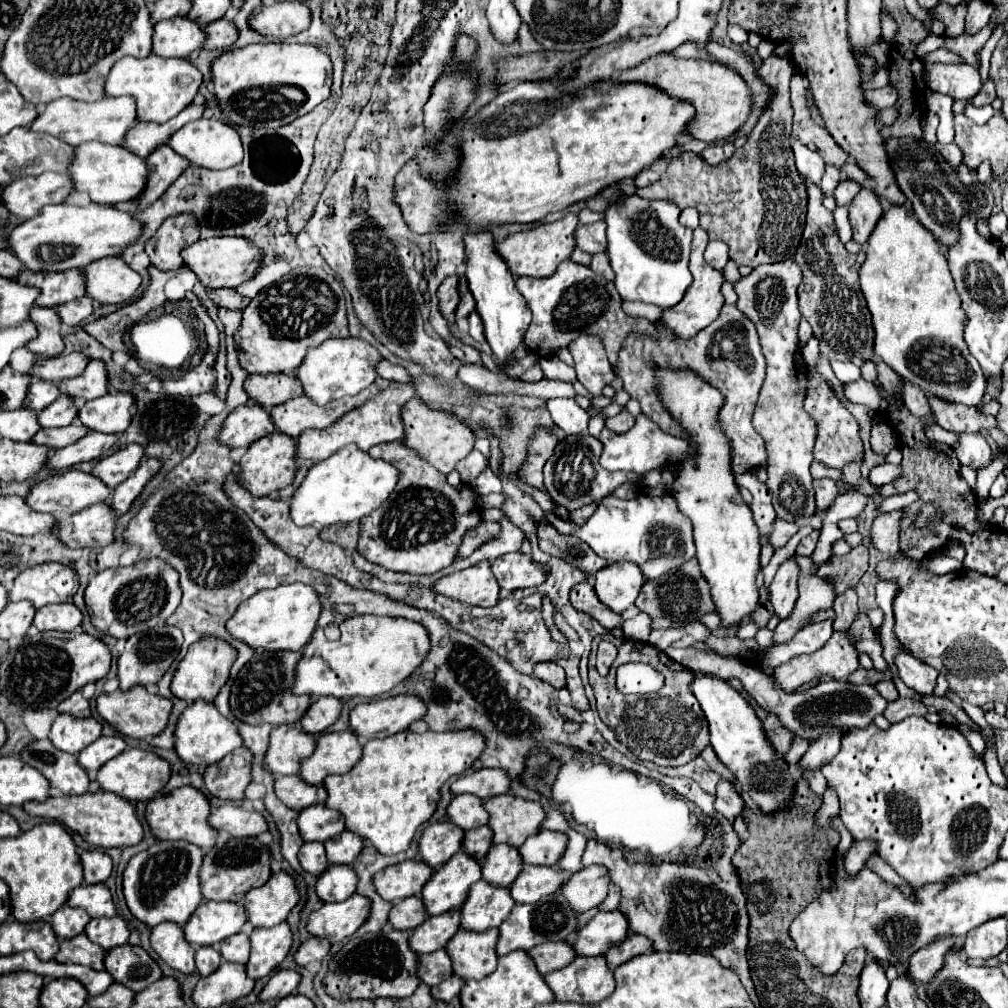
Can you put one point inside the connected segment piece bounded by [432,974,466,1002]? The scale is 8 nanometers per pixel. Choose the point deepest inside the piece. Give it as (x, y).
(450, 988)

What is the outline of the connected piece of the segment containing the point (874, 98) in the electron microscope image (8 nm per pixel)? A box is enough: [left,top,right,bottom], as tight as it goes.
[864,84,898,110]

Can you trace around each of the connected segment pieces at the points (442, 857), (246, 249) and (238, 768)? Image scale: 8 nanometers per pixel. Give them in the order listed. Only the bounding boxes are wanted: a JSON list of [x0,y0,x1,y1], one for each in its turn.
[[420,822,464,868],[182,236,264,288],[204,746,252,800]]

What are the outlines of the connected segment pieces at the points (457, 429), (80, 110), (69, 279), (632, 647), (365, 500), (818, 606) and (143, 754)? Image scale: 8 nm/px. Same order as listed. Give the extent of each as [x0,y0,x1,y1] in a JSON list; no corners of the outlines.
[[402,396,476,474],[30,96,136,146],[16,268,86,308],[588,636,710,766],[290,446,400,526],[774,554,836,644],[96,748,172,802]]

